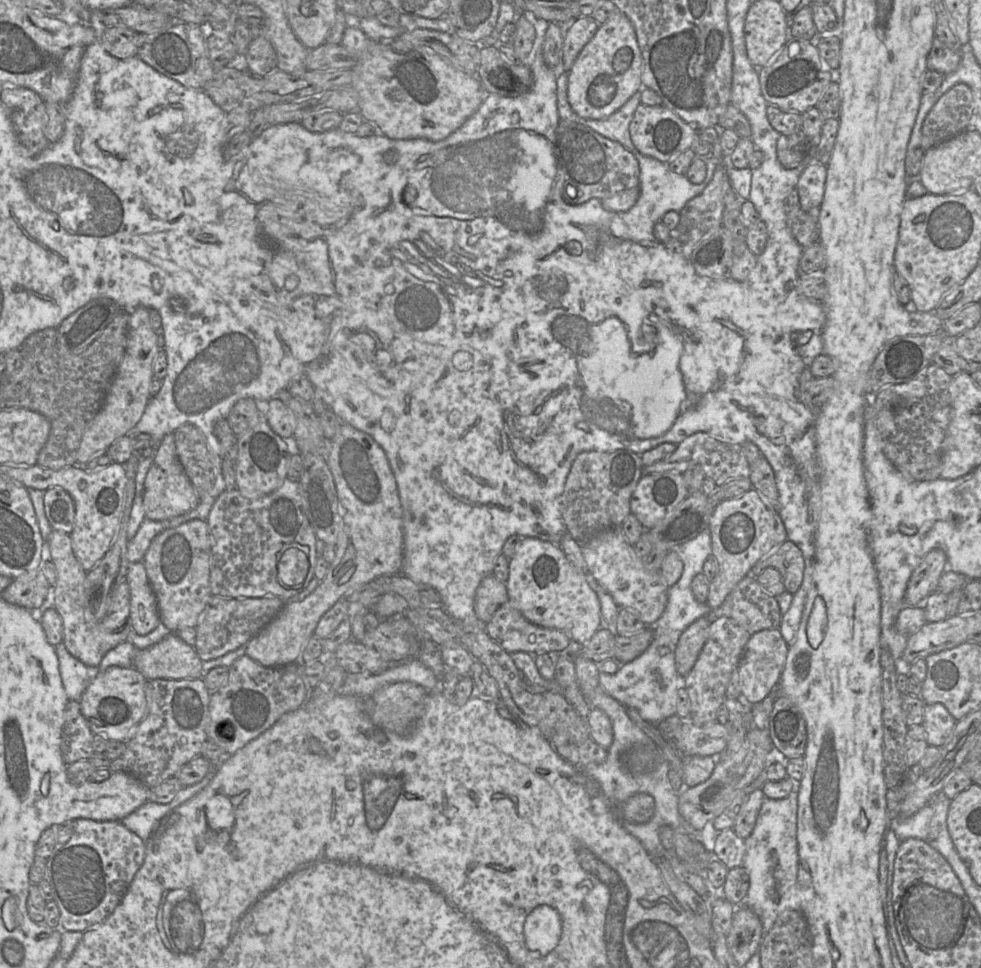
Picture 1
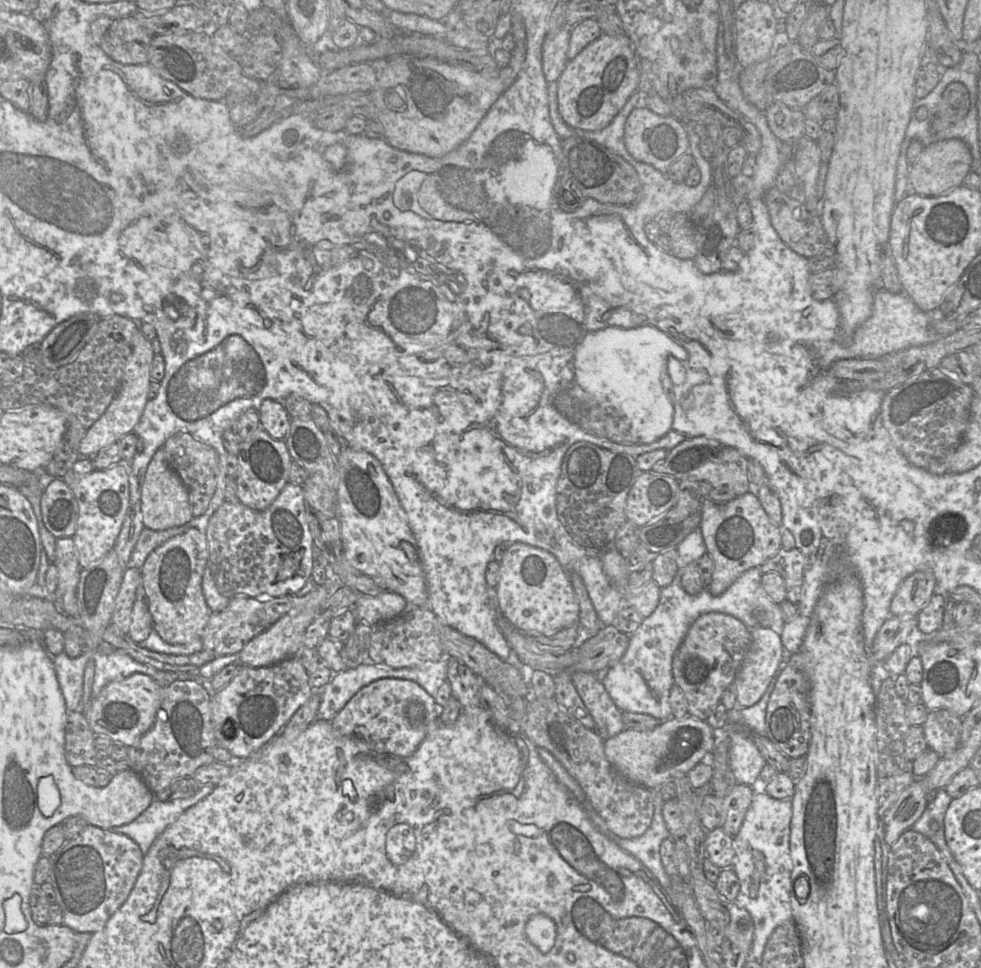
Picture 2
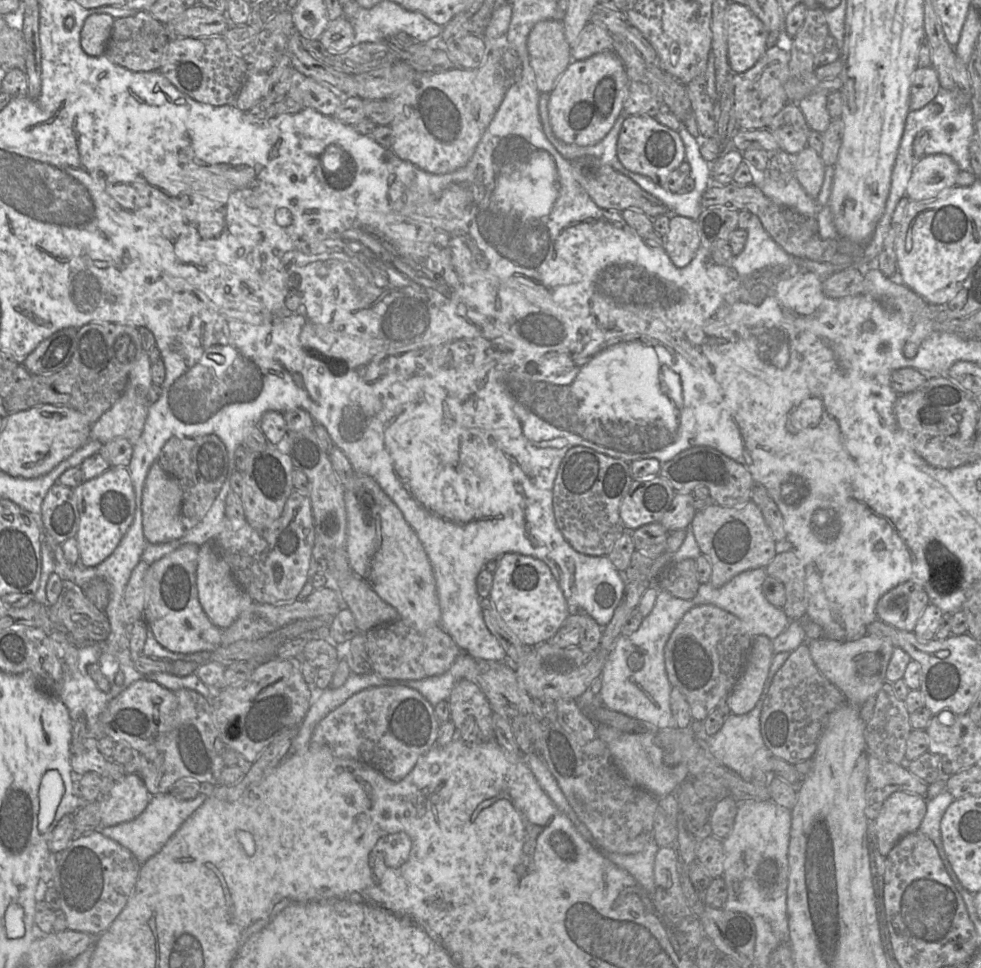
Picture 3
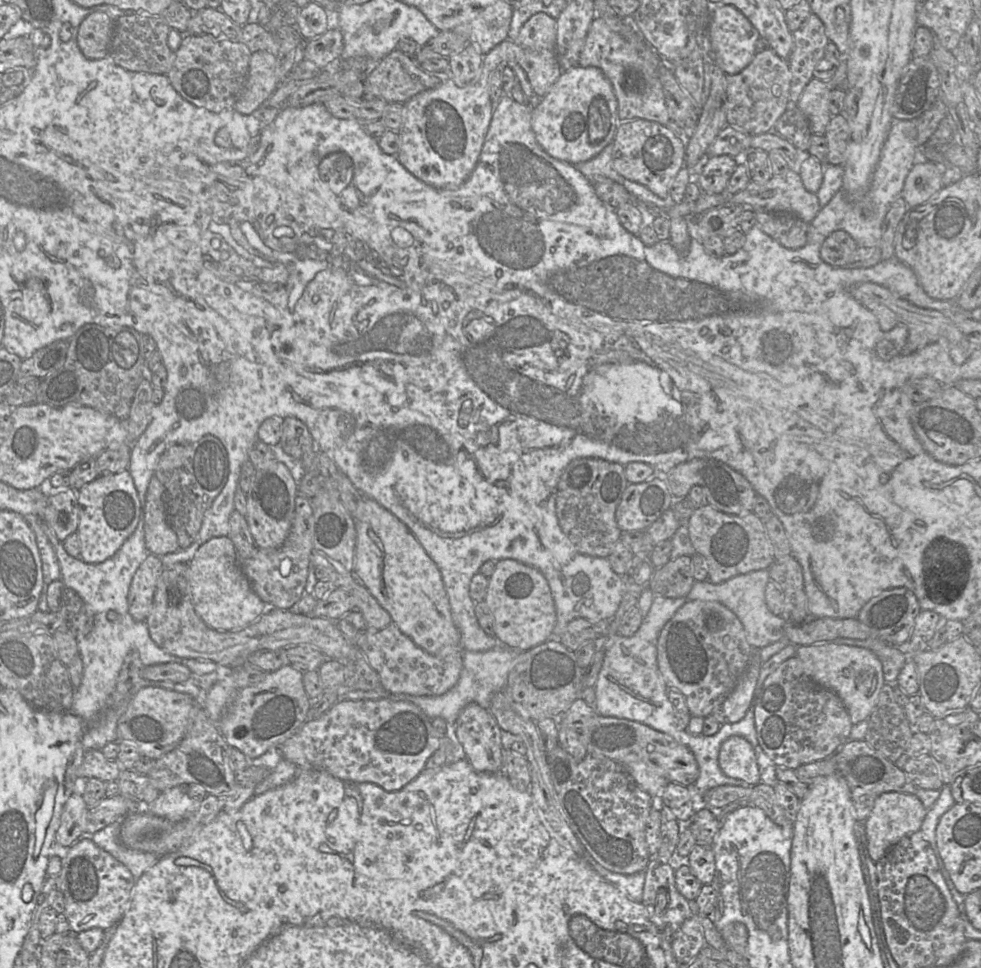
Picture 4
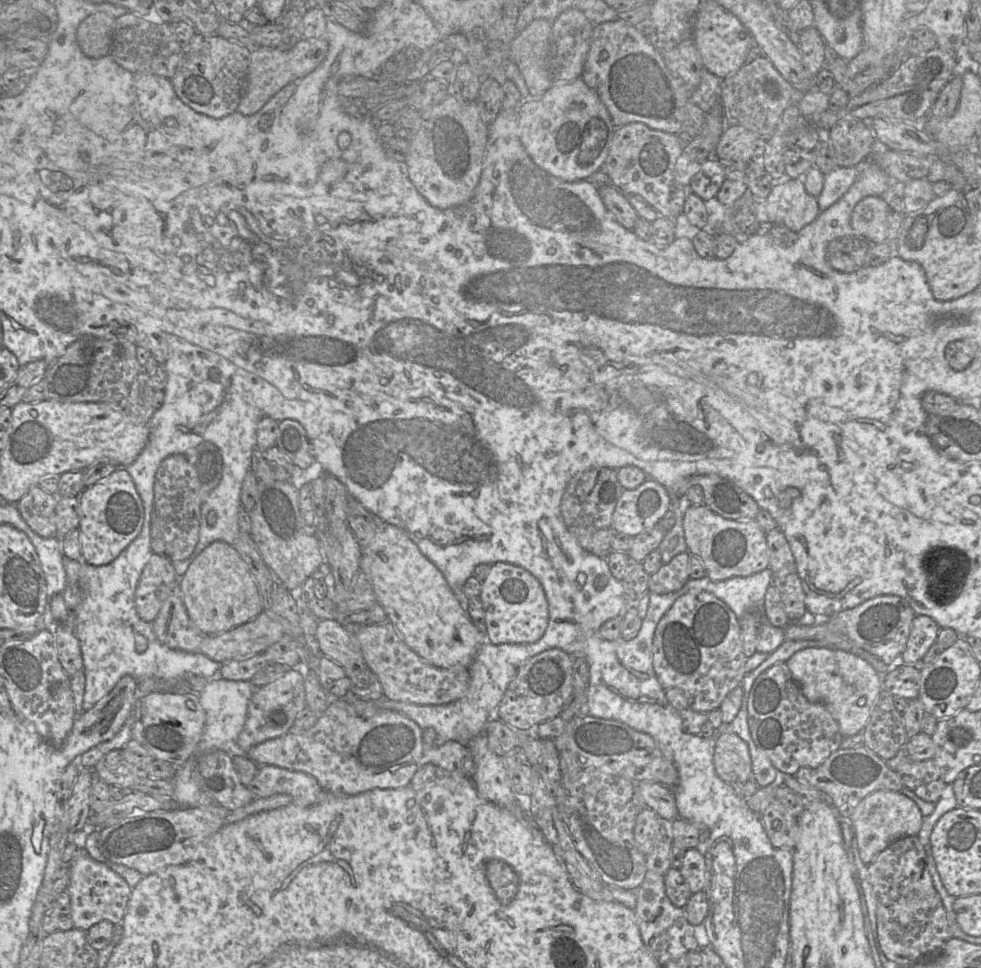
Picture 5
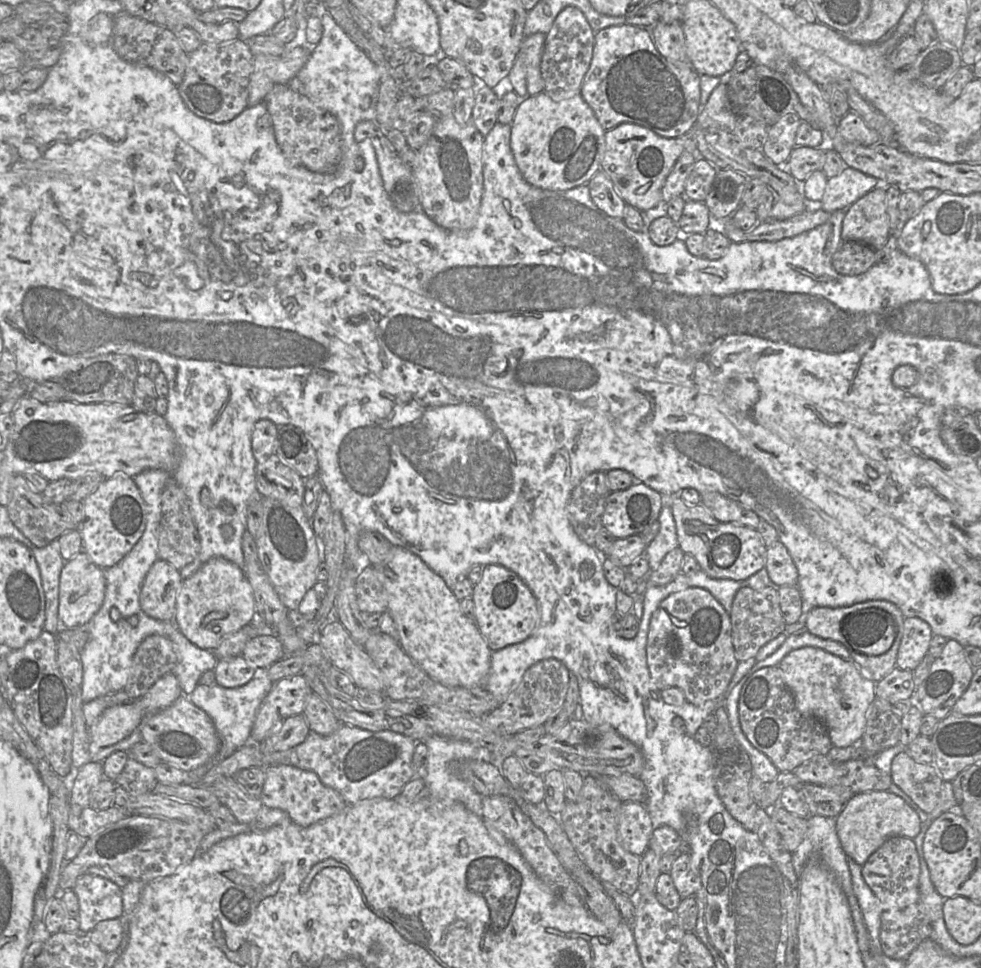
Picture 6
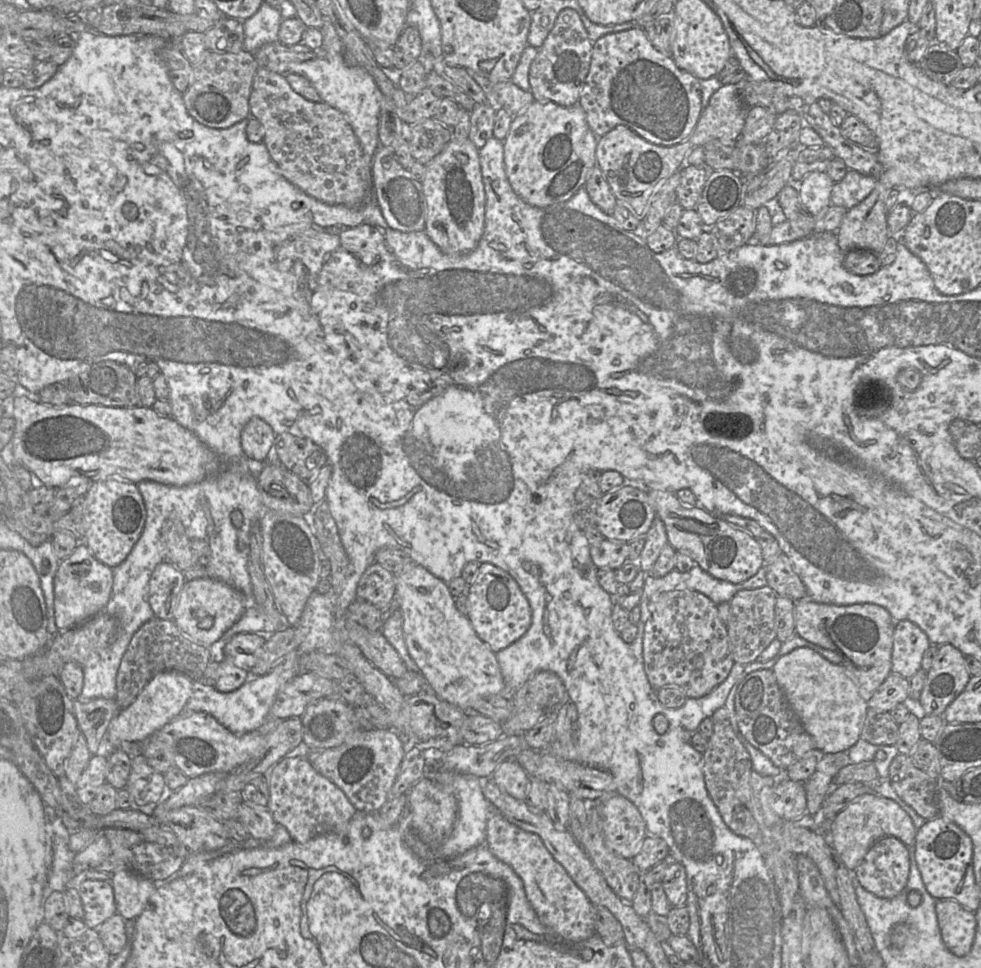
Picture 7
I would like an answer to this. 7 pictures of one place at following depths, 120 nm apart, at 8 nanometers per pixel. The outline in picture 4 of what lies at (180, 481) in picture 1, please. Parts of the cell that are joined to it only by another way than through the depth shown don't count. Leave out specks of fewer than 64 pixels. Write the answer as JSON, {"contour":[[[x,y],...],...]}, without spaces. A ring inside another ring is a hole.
{"contour":[[[154,475],[146,493],[144,533],[146,548],[150,554],[156,556],[180,549],[177,535],[167,520],[163,494],[164,486]]]}

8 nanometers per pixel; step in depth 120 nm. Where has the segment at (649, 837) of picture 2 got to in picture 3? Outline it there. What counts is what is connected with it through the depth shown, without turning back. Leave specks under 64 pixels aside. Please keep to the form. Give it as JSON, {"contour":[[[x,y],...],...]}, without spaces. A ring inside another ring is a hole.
{"contour":[[[651,839],[646,847],[634,854],[605,853],[607,858],[618,867],[627,871],[648,892],[655,889],[654,861],[660,847]]]}

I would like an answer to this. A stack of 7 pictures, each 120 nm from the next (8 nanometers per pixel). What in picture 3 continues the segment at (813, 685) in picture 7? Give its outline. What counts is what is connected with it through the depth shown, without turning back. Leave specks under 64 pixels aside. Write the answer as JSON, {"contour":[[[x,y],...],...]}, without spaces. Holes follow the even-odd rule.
{"contour":[[[865,635],[854,641],[827,638],[808,640],[808,648],[818,670],[844,695],[847,702],[860,708],[871,696],[876,696],[884,682],[886,669],[894,650],[888,638]]]}

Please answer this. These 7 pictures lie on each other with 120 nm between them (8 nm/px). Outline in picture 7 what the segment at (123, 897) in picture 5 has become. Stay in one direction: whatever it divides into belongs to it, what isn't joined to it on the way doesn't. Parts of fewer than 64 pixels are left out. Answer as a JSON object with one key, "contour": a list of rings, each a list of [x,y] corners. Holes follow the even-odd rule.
{"contour":[[[86,879],[77,889],[84,909],[83,921],[87,928],[98,929],[116,914],[114,892],[110,882]]]}

